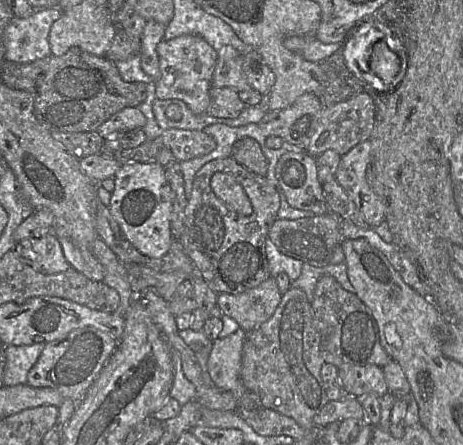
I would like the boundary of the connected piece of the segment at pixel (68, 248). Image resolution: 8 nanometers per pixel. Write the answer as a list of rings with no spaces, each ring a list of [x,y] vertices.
[[[57,237],[65,256],[72,268],[95,282],[103,282],[104,268],[92,252],[81,250],[70,238]]]

